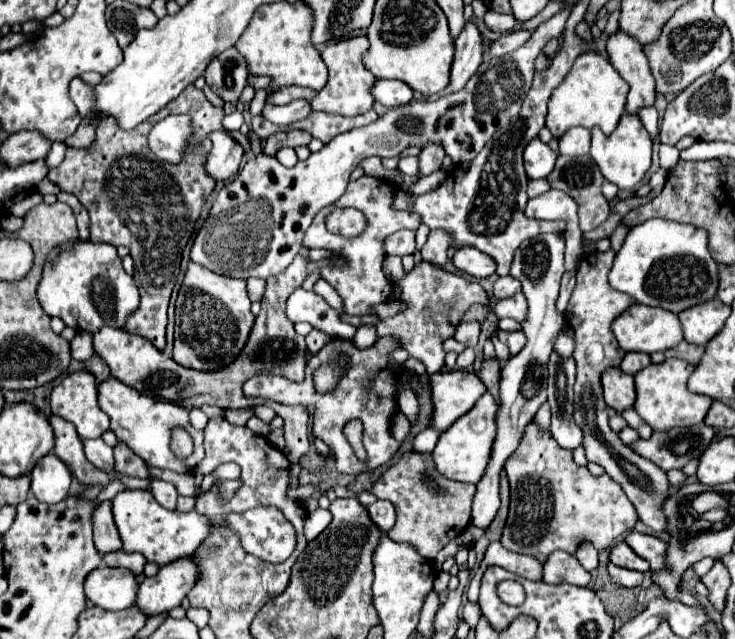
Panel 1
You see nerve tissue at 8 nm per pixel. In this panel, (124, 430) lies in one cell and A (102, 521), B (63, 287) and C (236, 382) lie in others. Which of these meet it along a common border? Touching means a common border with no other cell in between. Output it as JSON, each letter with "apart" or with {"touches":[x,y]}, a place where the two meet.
{"A":"apart","B":"apart","C":{"touches":[149,395]}}

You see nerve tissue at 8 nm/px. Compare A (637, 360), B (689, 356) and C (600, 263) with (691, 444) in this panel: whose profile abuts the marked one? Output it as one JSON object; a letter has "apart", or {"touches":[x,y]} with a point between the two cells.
{"A":"apart","B":"apart","C":{"touches":[646,459]}}

